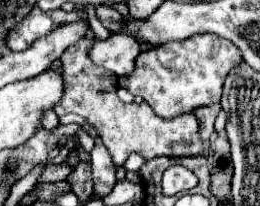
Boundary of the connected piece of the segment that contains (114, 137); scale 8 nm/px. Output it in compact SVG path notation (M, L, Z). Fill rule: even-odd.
M86 37L84 41L78 41L76 45L68 47L62 61L62 77L68 85L68 93L64 95L64 101L56 105L56 115L62 117L66 113L76 113L84 119L88 119L98 131L106 145L106 149L112 155L112 161L116 165L122 165L130 153L140 153L144 159L156 159L156 157L188 157L188 155L200 155L202 153L202 141L198 137L198 121L194 113L184 113L172 121L164 121L158 117L148 103L136 105L126 103L116 97L116 73L108 73L108 69L100 69L90 59L90 49L94 45L94 39Z

